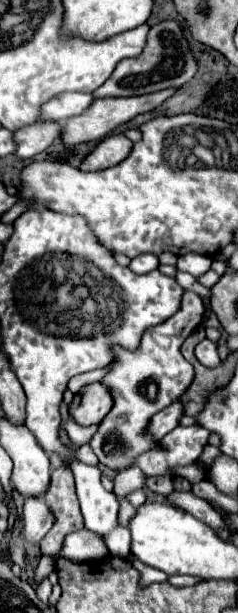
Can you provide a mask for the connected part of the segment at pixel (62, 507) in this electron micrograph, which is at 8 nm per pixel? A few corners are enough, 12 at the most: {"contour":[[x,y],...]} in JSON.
{"contour":[[52,471],[46,503],[56,523],[40,541],[46,555],[60,551],[68,533],[84,527],[74,475]]}

